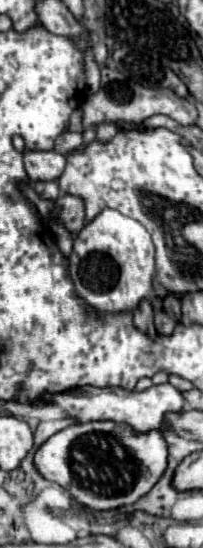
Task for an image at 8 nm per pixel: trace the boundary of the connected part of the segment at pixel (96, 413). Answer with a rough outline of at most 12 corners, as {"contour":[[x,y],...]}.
{"contour":[[170,383],[146,391],[80,387],[46,395],[78,421],[168,427],[186,399]]}

